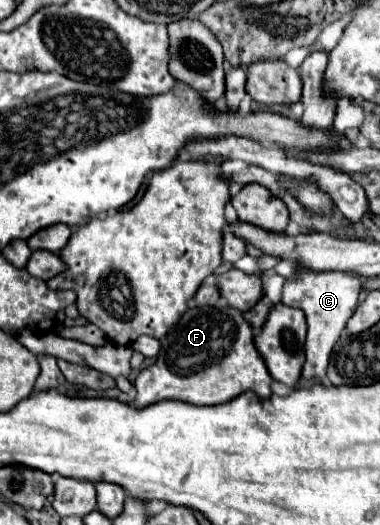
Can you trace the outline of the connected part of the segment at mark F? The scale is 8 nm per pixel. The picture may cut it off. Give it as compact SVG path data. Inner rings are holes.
M225 302L187 310L181 320L169 330L169 340L163 342L157 362L139 372L135 380L135 406L143 408L157 400L181 400L189 404L223 404L239 394L253 390L261 398L271 396L271 376L261 354L255 350L255 334L243 314ZM191 372L191 374L175 374Z

